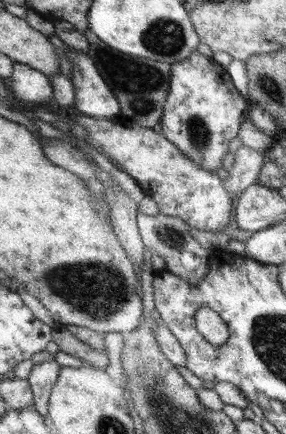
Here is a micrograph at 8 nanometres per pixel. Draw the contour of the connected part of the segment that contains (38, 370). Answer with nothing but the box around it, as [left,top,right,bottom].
[26,360,61,418]

